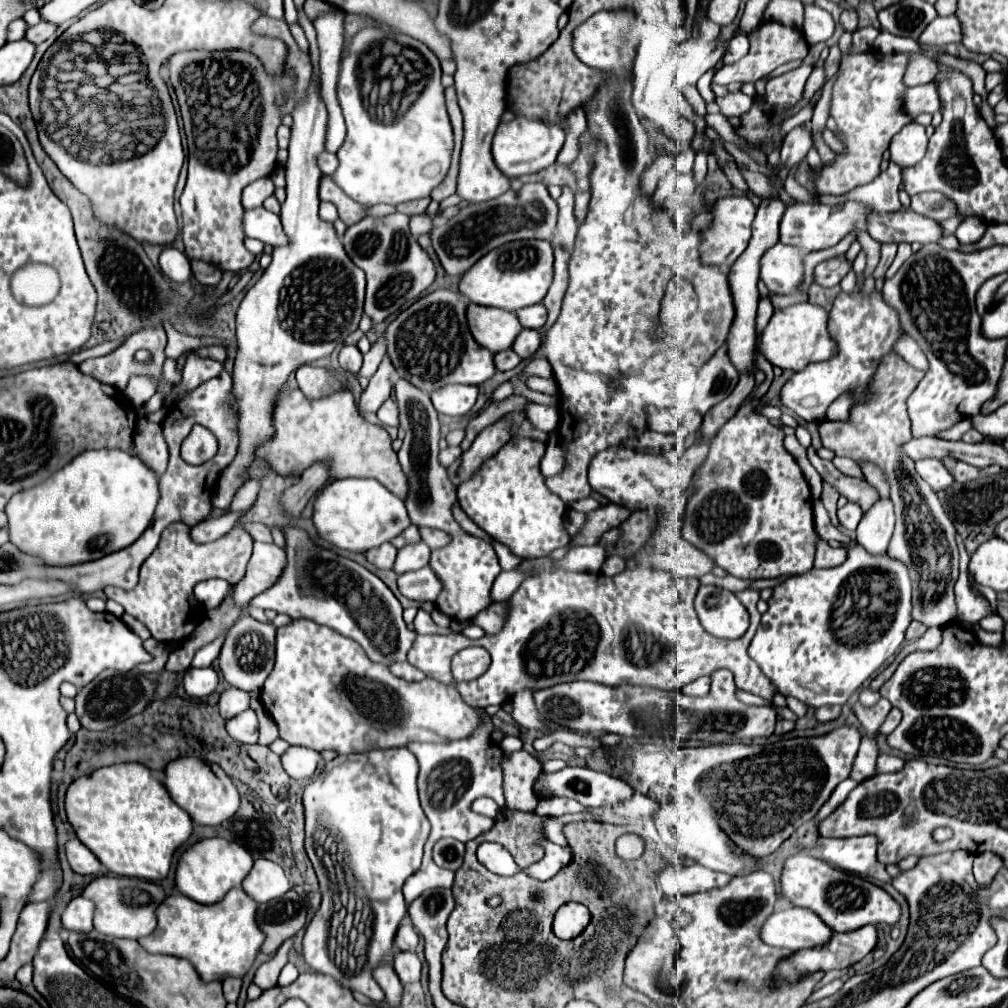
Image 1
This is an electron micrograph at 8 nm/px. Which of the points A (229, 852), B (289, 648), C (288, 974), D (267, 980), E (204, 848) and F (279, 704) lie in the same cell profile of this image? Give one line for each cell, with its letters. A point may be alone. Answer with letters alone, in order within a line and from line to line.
A E
B F
C
D

